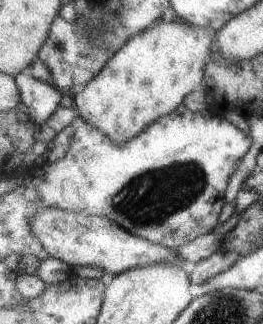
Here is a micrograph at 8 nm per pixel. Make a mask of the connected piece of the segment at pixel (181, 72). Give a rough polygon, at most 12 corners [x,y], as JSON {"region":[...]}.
{"region":[[156,20],[74,96],[118,145],[204,86],[216,34]]}

